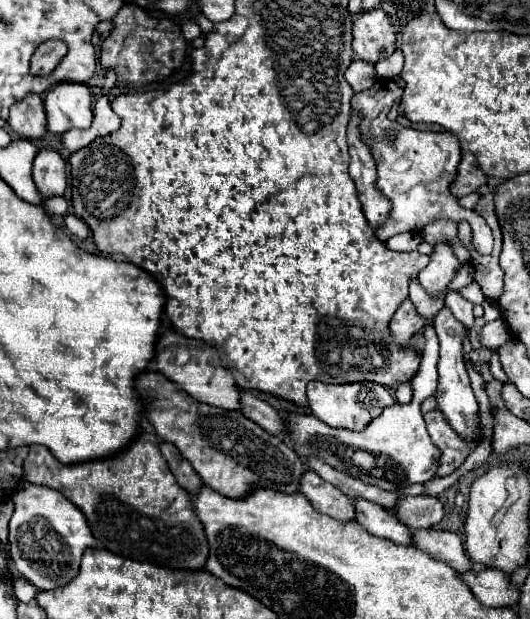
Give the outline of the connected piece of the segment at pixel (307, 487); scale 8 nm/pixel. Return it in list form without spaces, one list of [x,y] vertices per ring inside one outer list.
[[[305,471],[299,493],[303,493],[313,503],[313,507],[325,515],[331,515],[339,521],[349,521],[355,517],[355,507],[347,495],[341,495],[337,487],[325,483],[325,479],[319,479],[315,471]]]

